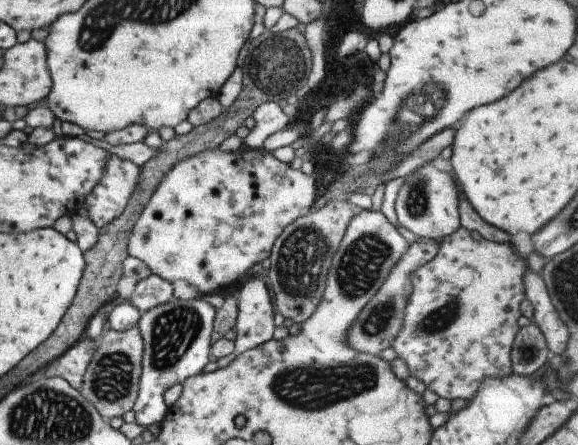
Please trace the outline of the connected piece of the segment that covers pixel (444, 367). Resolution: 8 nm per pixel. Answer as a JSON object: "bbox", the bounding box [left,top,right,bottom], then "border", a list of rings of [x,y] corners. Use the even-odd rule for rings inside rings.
{"bbox":[390,226,525,401],"border":[[[461,226],[454,234],[444,237],[437,247],[436,256],[412,273],[412,291],[404,307],[402,327],[390,343],[394,355],[406,363],[409,375],[422,381],[424,387],[438,397],[470,401],[480,381],[498,377],[502,379],[513,373],[509,355],[510,341],[514,341],[518,333],[516,319],[521,315],[519,307],[525,298],[524,267],[524,261],[507,244],[493,243],[483,238],[474,240]]]}

